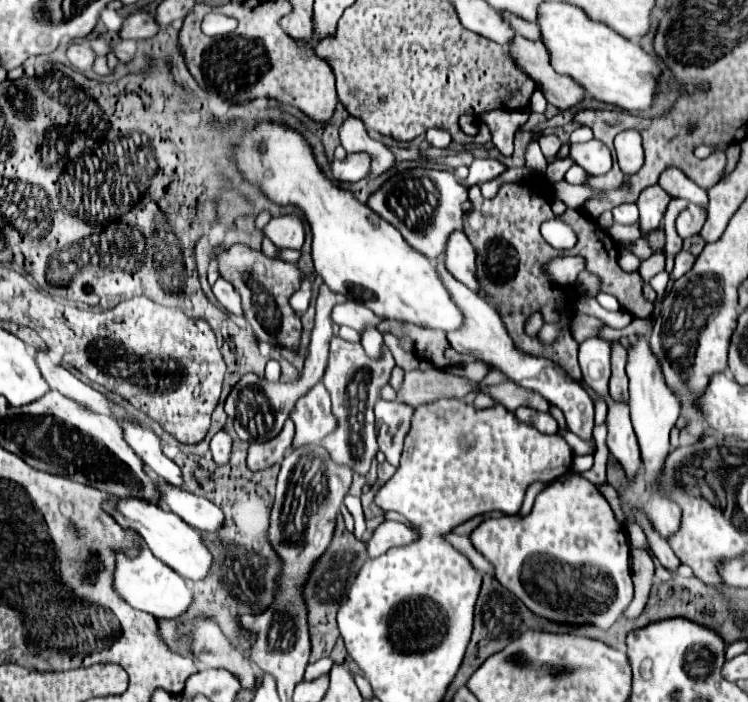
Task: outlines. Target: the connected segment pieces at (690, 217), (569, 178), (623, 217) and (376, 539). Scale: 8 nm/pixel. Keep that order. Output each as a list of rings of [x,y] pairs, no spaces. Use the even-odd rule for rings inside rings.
[[[690,202],[676,218],[676,230],[680,234],[680,238],[690,238],[694,234],[700,234],[704,222],[706,222],[706,208],[700,204]]]
[[[572,166],[564,177],[568,184],[584,184],[586,178],[588,178],[588,174],[582,168],[578,168],[578,166]]]
[[[636,202],[616,206],[612,210],[612,214],[614,214],[614,222],[618,222],[618,224],[636,224],[638,222],[638,206],[636,206]]]
[[[382,522],[366,540],[368,558],[378,558],[392,546],[410,544],[414,540],[414,532],[400,522]]]

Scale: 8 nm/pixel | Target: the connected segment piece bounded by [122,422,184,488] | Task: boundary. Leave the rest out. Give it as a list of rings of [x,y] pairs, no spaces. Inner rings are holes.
[[[122,422],[122,428],[124,428],[126,442],[142,458],[146,470],[154,472],[160,480],[166,480],[168,484],[184,488],[182,470],[170,458],[166,458],[162,454],[158,436],[150,428],[146,428],[142,424],[132,424],[132,422]]]

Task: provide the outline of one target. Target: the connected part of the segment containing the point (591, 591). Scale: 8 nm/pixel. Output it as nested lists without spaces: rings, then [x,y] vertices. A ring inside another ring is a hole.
[[[572,472],[568,478],[556,480],[538,492],[534,508],[526,518],[502,516],[484,520],[470,534],[470,540],[496,568],[496,580],[504,588],[510,588],[510,592],[514,592],[514,596],[518,596],[518,600],[530,608],[530,612],[554,624],[594,624],[602,630],[608,630],[634,598],[628,536],[622,524],[614,518],[608,500],[578,472]]]

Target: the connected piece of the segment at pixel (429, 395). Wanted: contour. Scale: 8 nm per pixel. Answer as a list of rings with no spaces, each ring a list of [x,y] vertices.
[[[428,370],[428,372],[406,372],[402,386],[396,390],[396,400],[416,406],[434,402],[438,398],[464,398],[474,384],[466,378],[456,378],[442,374],[440,370]]]

